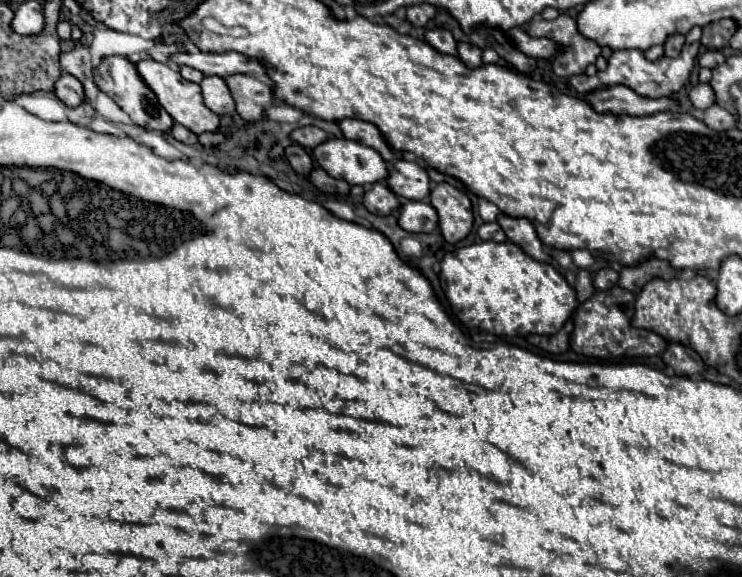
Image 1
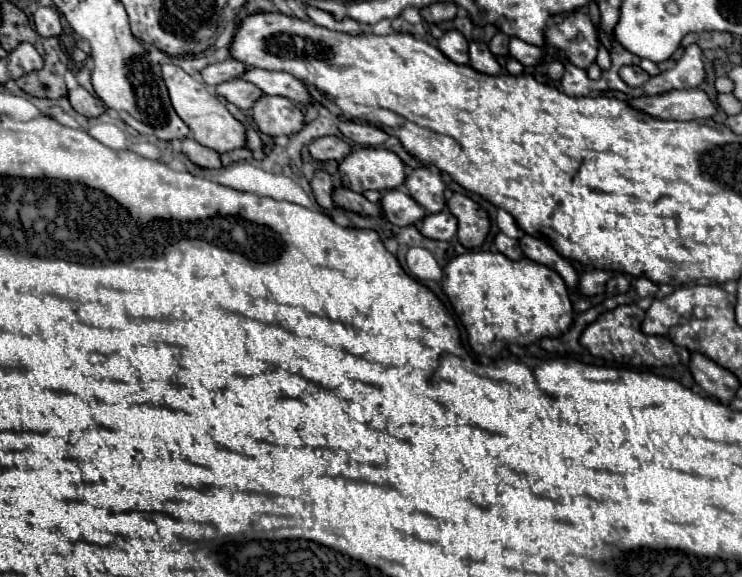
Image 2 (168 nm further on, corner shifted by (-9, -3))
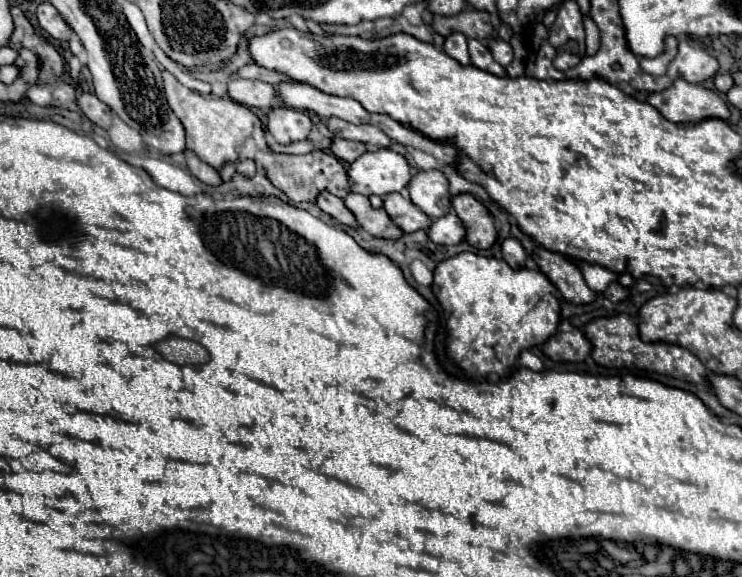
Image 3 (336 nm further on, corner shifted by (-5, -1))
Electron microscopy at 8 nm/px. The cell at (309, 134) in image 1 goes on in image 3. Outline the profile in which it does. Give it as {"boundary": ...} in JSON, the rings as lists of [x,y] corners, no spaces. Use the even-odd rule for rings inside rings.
{"boundary":[[[333,138],[333,148],[331,152],[343,160],[343,162],[355,162],[355,158],[359,158],[361,154],[367,152],[367,146],[363,142],[351,142],[351,140],[343,140],[343,138]]]}

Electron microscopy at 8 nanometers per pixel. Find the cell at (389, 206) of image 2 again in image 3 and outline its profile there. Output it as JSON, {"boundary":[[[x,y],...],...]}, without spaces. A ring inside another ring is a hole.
{"boundary":[[[387,194],[385,198],[385,212],[403,232],[417,232],[431,226],[431,218],[423,214],[411,200],[401,198],[401,194]]]}

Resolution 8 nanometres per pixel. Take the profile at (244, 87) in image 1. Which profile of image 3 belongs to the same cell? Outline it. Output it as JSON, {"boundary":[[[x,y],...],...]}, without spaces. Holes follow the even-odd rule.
{"boundary":[[[275,106],[269,110],[267,130],[279,144],[307,140],[311,128],[313,128],[311,118],[299,110],[285,108],[285,106]]]}

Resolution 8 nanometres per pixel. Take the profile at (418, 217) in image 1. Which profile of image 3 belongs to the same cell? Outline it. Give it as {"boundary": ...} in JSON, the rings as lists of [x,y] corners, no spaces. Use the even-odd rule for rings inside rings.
{"boundary":[[[449,212],[447,216],[443,216],[431,224],[427,234],[435,244],[453,246],[453,244],[459,244],[461,240],[465,240],[467,230],[465,230],[465,224],[459,220],[459,216],[455,212]]]}

